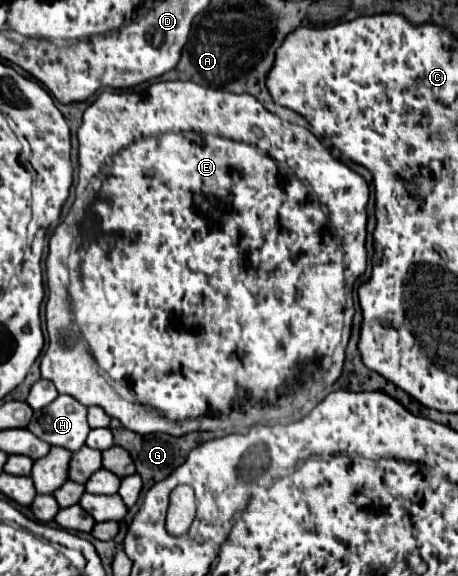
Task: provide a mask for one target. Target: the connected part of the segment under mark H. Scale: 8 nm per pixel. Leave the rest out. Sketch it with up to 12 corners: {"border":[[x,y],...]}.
{"border":[[57,396],[29,426],[51,446],[77,452],[89,434],[87,406]]}

